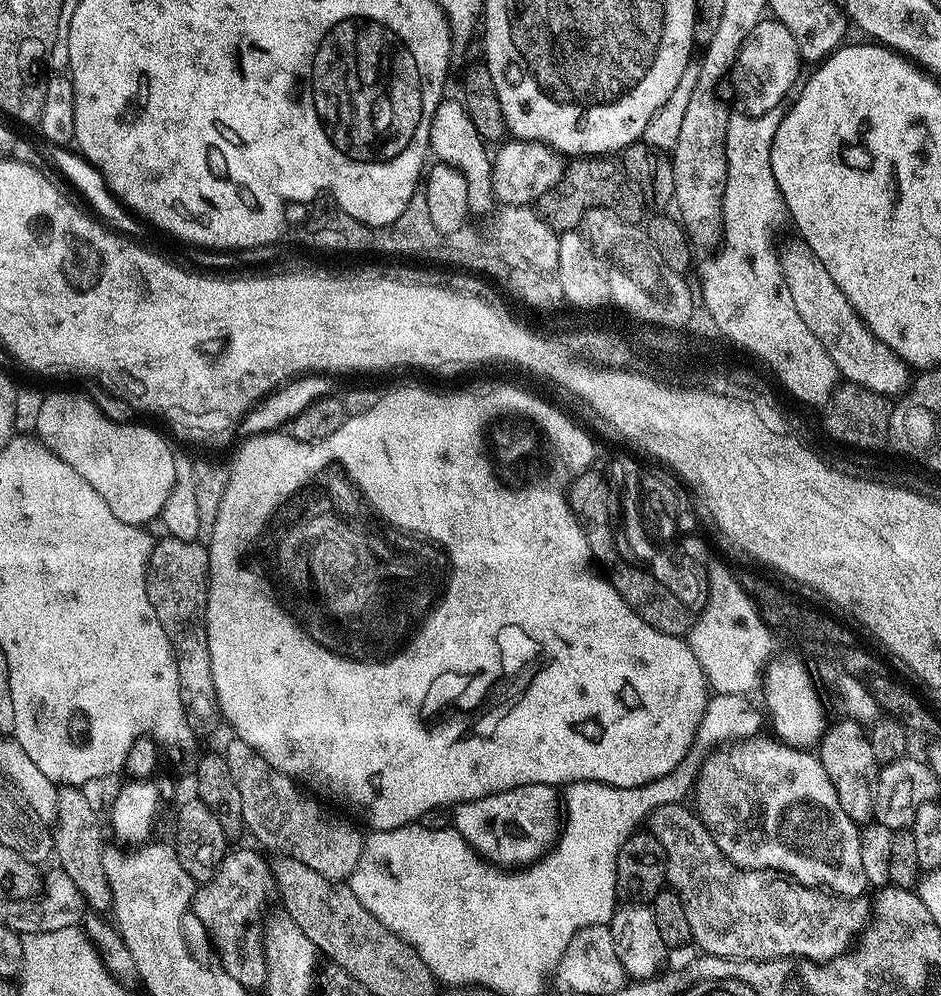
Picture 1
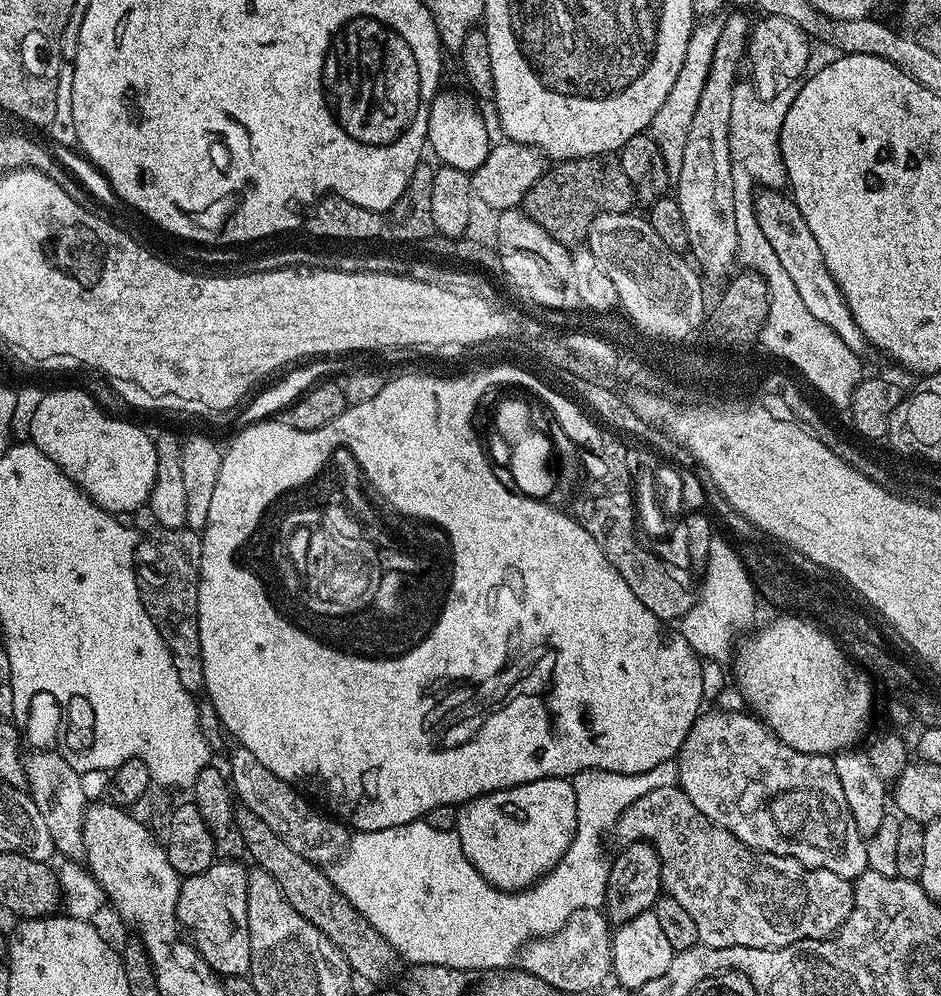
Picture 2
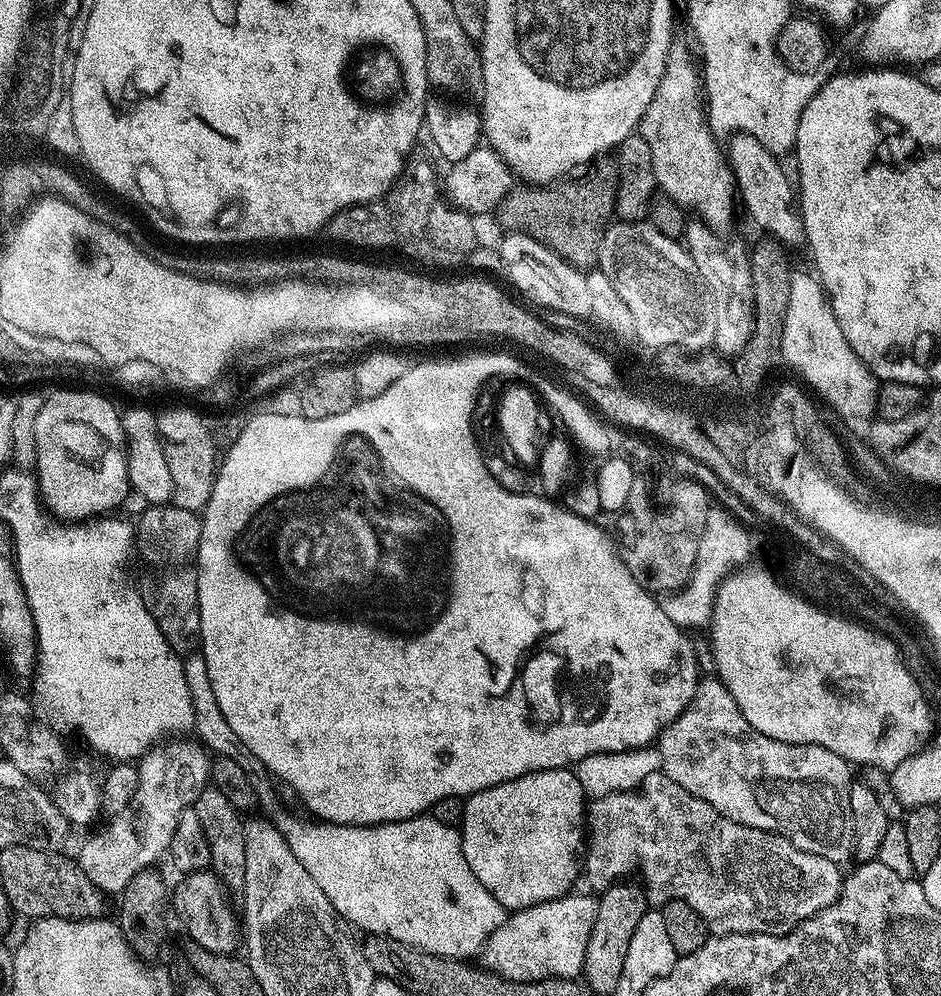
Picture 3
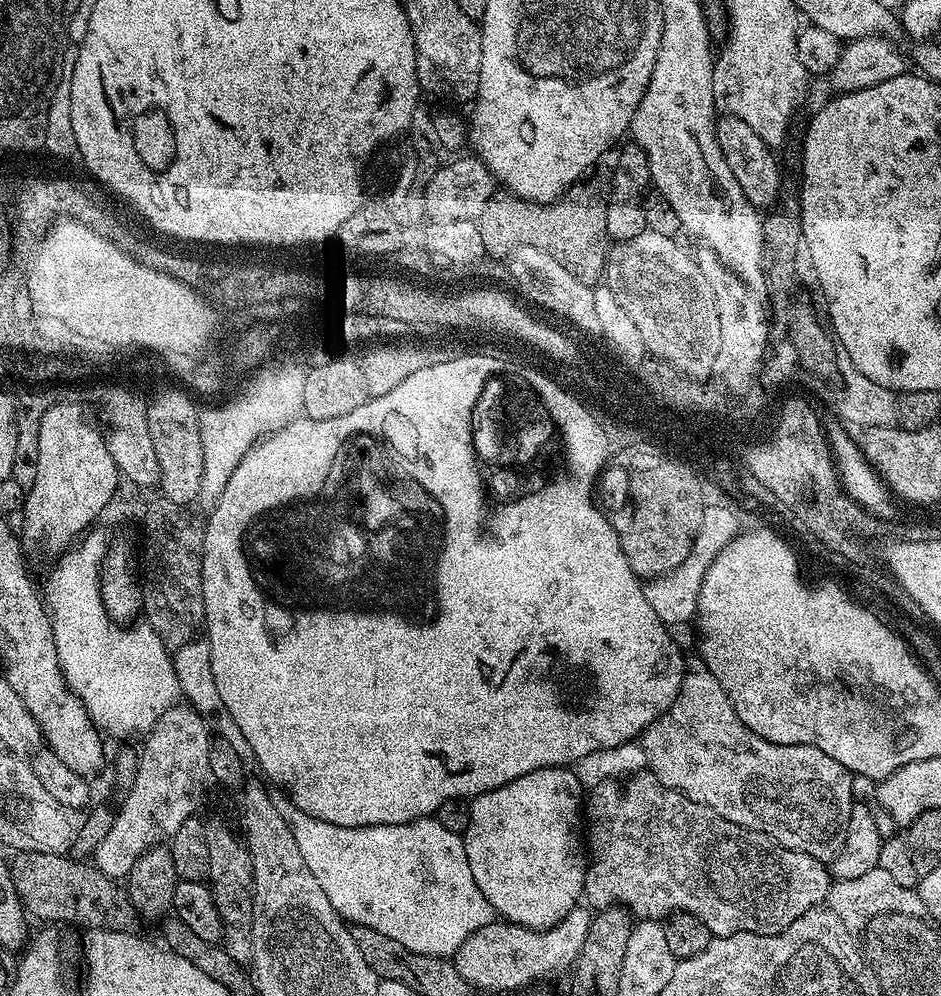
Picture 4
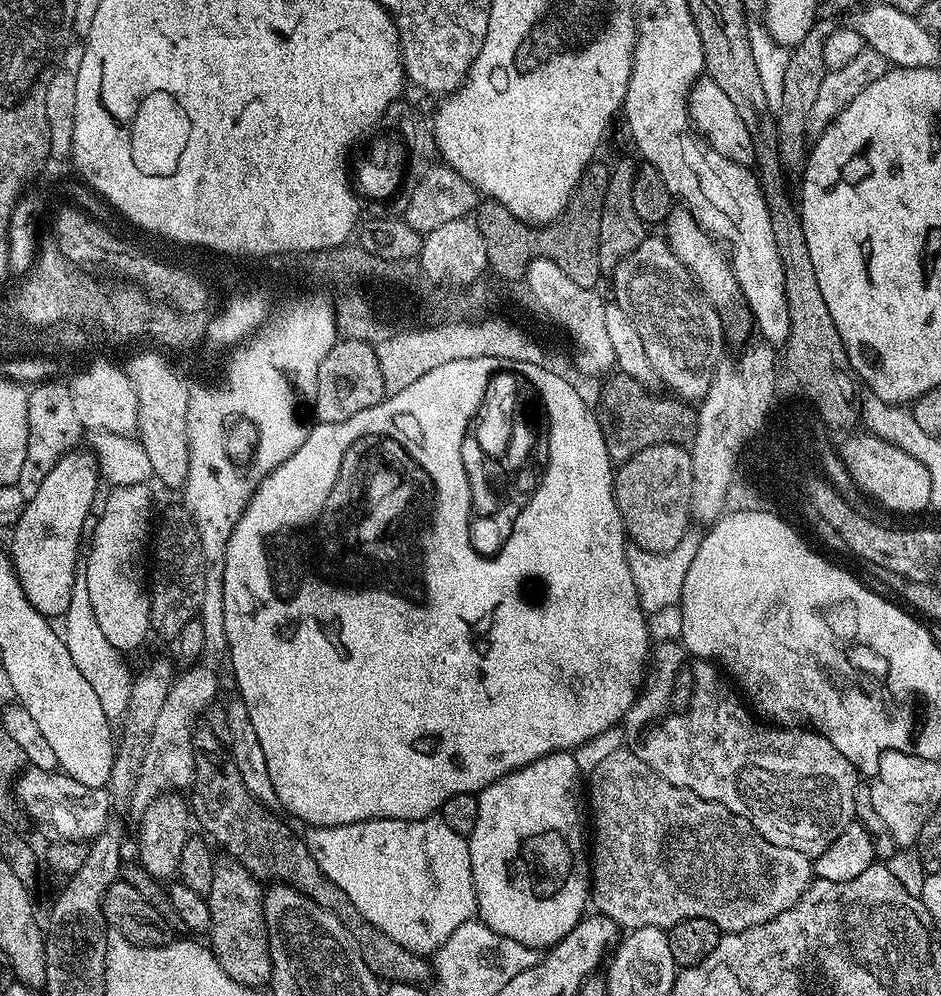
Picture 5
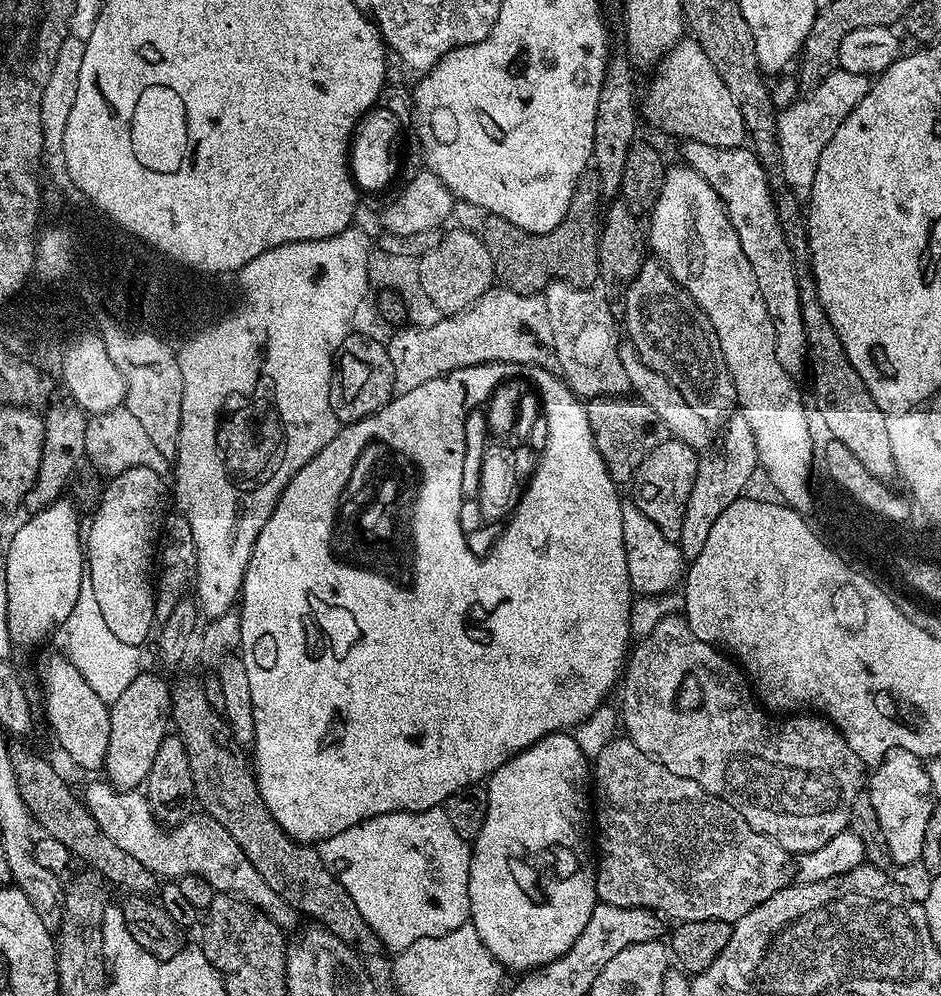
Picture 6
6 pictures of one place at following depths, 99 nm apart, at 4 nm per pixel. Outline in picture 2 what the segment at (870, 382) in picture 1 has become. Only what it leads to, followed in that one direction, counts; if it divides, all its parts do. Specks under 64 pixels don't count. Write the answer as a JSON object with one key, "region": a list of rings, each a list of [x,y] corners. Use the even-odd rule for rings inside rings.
{"region":[[[780,190],[757,191],[754,203],[758,226],[762,226],[762,234],[766,234],[766,242],[770,242],[778,262],[782,262],[782,267],[786,269],[786,275],[794,281],[794,290],[798,290],[806,310],[810,310],[810,314],[814,314],[818,322],[830,326],[830,330],[834,330],[834,334],[838,334],[838,338],[842,338],[842,342],[846,342],[852,352],[863,353],[866,341],[862,330],[858,322],[854,322],[848,304],[840,293],[840,287],[836,285],[826,266],[826,258],[822,258],[822,249],[814,239],[814,234],[810,234],[806,218],[802,218],[802,210],[798,210],[791,195],[784,193],[783,196]]]}

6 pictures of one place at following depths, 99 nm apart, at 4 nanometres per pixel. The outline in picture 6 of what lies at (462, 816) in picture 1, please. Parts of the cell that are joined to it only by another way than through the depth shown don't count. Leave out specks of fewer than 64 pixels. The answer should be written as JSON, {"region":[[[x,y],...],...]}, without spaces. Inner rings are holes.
{"region":[[[567,731],[550,732],[547,736],[534,742],[526,750],[510,756],[508,761],[497,768],[487,777],[488,809],[486,810],[486,822],[482,822],[482,830],[478,838],[471,841],[472,861],[470,862],[470,923],[478,930],[478,938],[490,950],[490,954],[505,969],[524,968],[520,970],[535,970],[549,964],[551,960],[557,960],[559,956],[565,956],[574,946],[578,934],[586,930],[590,922],[590,914],[598,903],[596,898],[596,865],[594,856],[588,853],[588,836],[590,840],[590,796],[584,793],[584,783],[590,780],[590,760],[582,754],[575,735]]]}

